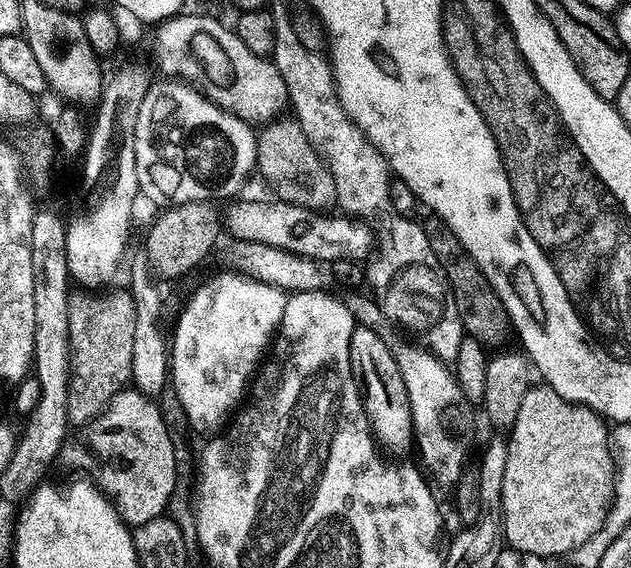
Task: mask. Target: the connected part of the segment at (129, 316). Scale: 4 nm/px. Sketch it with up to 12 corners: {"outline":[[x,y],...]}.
{"outline":[[76,296],[69,325],[70,424],[130,382],[135,301]]}

